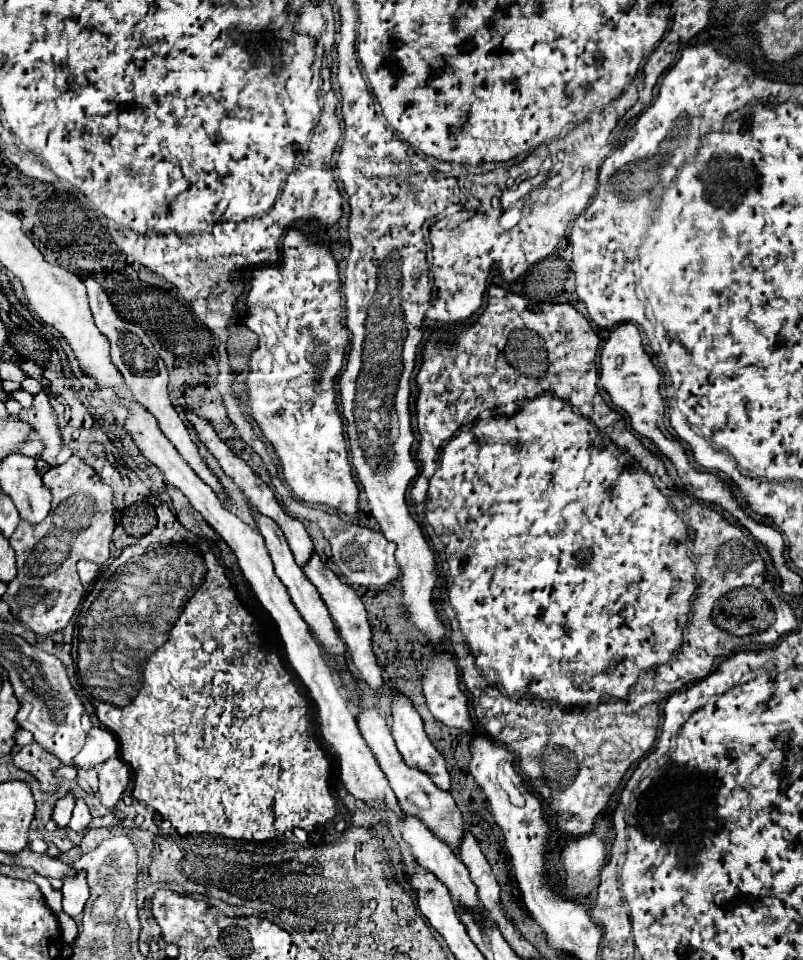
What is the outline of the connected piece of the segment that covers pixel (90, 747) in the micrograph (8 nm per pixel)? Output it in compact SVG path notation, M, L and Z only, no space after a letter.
M93 726L87 732L85 746L75 756L75 766L77 768L95 768L95 766L103 764L105 760L109 760L111 756L115 756L115 754L117 754L115 736L111 732L107 732L105 728Z

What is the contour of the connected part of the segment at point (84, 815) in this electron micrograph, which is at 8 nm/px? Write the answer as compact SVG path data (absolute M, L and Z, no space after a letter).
M77 800L75 802L75 810L73 810L73 818L69 822L69 828L73 832L83 832L91 822L91 814L89 814L89 808L83 800Z

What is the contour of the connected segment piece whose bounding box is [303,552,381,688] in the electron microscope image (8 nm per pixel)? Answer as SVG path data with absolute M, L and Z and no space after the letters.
M313 552L311 558L303 564L303 574L311 580L311 584L317 588L321 600L325 602L343 642L349 646L349 652L351 652L351 658L353 658L353 664L357 668L357 672L361 674L361 678L371 686L371 688L379 688L381 686L381 668L377 664L377 658L371 650L371 626L367 622L367 610L361 602L361 598L357 596L357 592L349 586L349 584L343 584L333 570L329 570L321 558Z

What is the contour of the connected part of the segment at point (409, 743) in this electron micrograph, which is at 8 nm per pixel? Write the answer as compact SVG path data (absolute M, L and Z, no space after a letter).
M391 690L391 716L393 716L393 738L395 738L397 750L403 756L405 764L411 766L411 768L417 768L417 770L425 772L433 780L433 784L437 788L447 790L449 788L449 772L445 768L445 760L435 750L435 746L431 744L431 740L427 738L427 734L423 730L423 720L417 714L417 710L413 708L411 700L405 694L401 694L399 690Z

